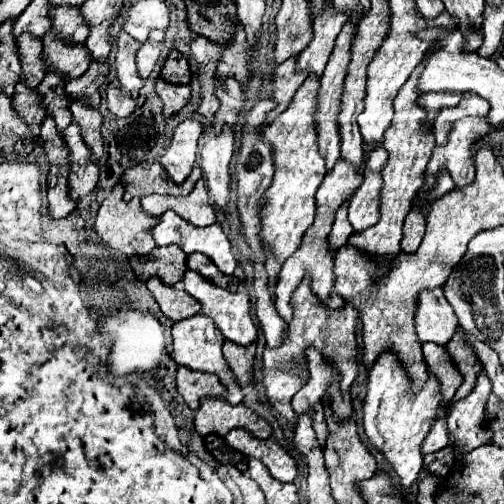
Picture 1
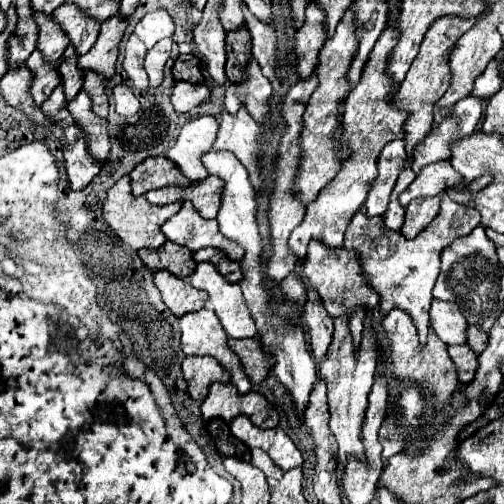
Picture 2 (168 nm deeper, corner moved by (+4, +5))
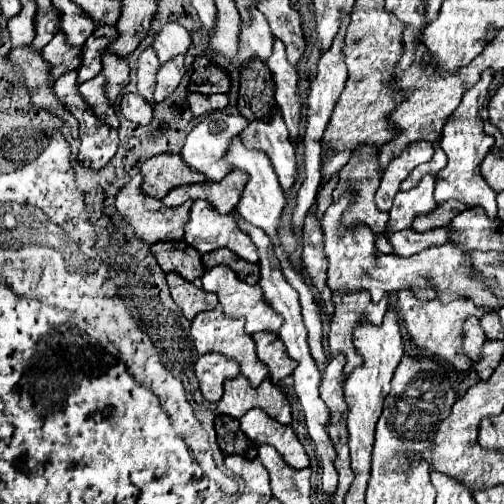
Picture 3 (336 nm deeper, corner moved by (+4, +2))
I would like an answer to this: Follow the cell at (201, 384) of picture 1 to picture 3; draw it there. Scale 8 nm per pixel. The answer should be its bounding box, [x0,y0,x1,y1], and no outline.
[194,353,240,403]

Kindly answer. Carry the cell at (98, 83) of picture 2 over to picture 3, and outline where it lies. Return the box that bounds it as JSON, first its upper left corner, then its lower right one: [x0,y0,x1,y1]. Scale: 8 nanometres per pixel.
[102,53,130,103]

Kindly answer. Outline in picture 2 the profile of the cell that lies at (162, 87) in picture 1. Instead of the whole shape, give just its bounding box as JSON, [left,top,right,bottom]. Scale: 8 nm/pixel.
[172,82,210,112]

